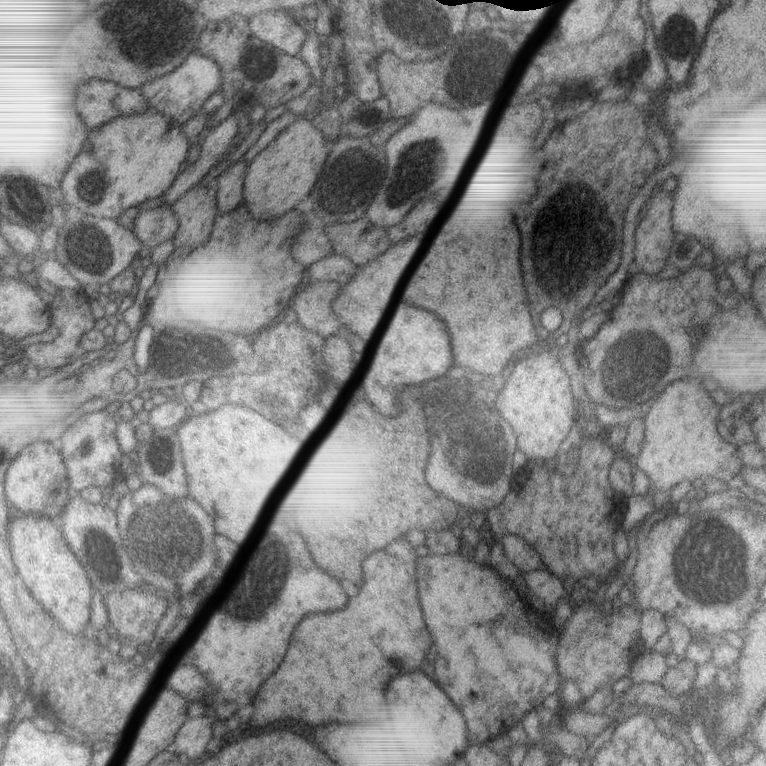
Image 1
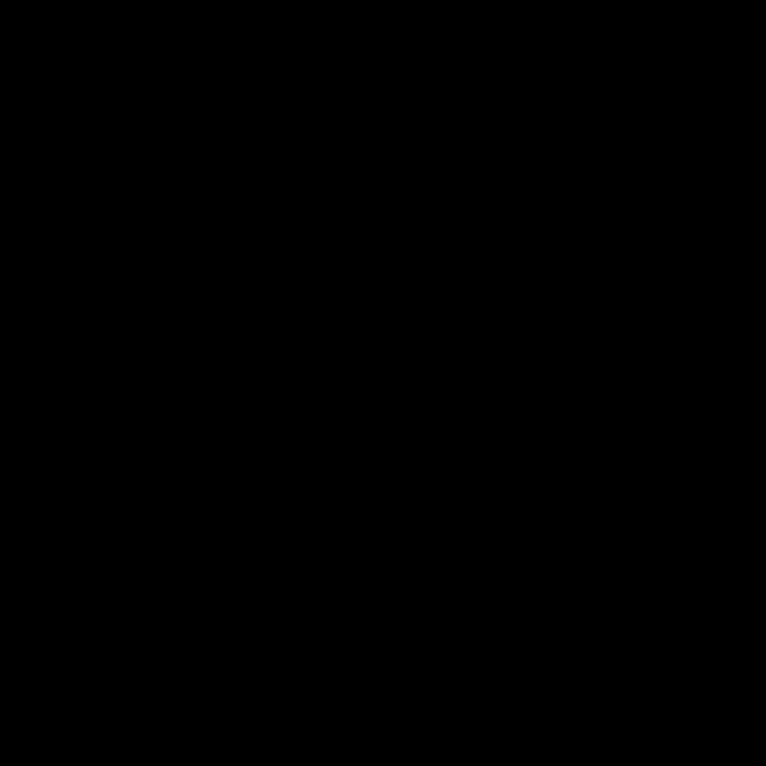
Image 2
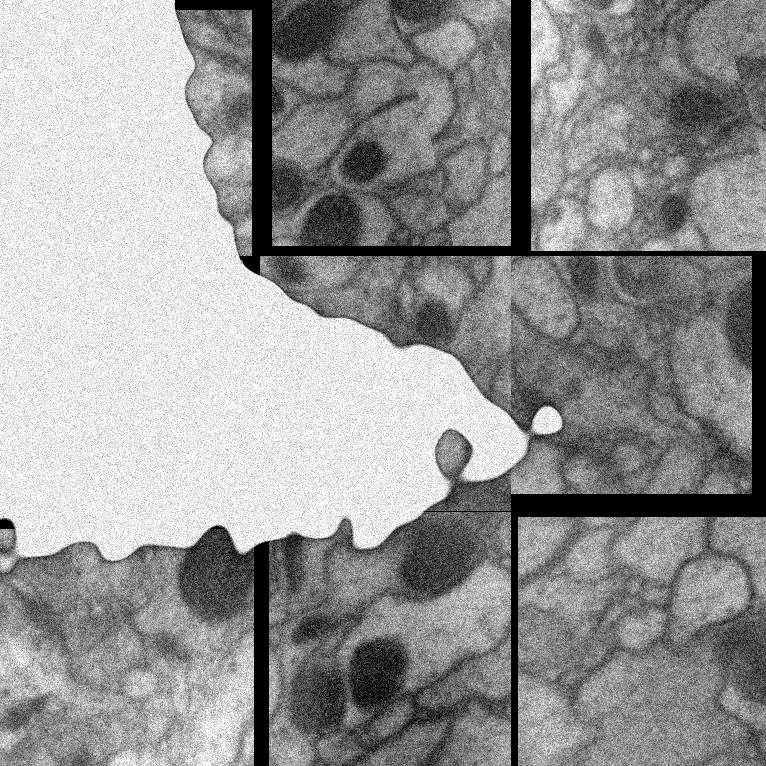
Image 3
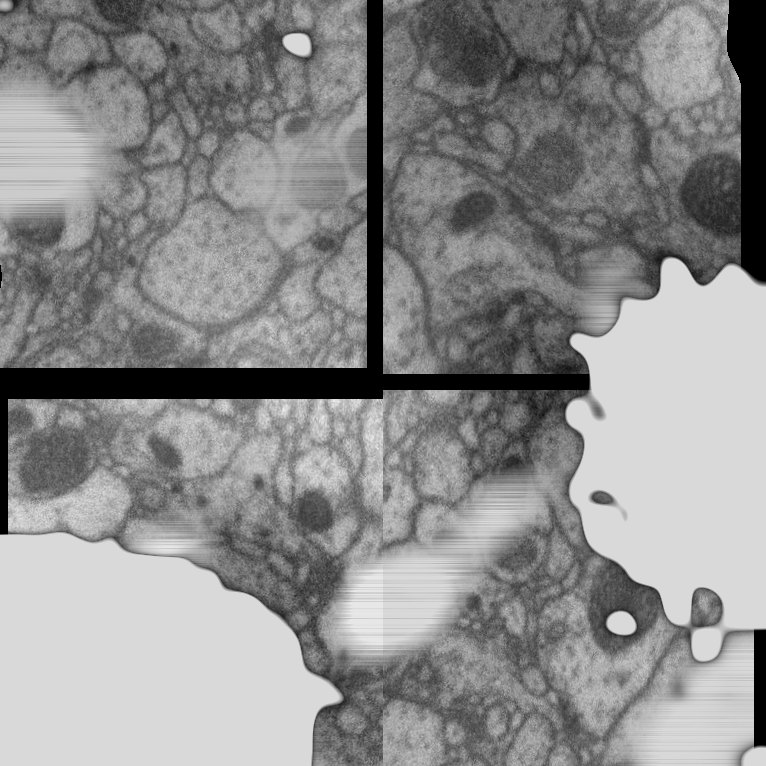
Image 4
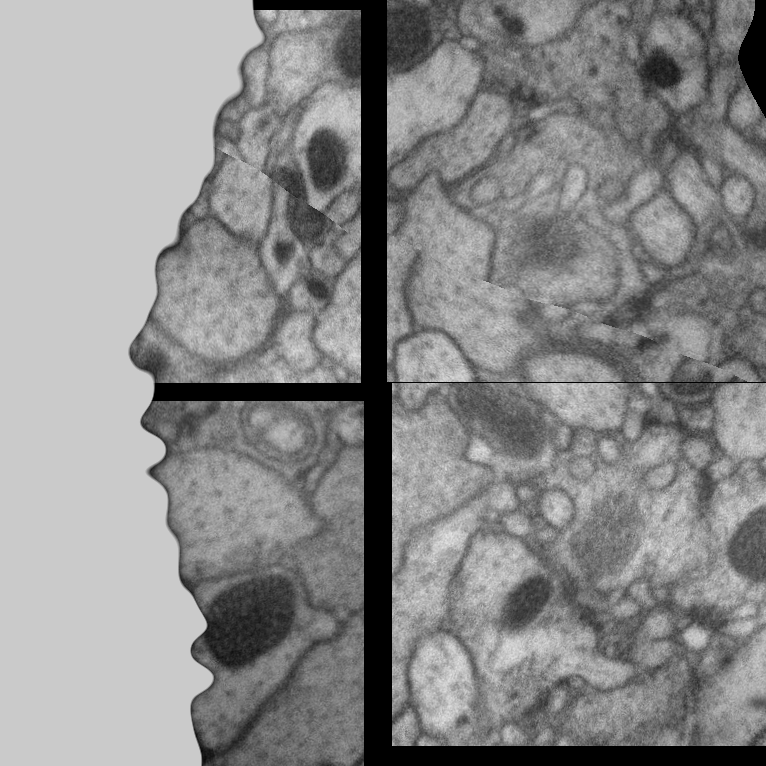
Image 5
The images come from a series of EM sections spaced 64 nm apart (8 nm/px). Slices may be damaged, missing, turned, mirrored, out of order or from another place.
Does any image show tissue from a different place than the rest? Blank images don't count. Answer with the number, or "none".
none

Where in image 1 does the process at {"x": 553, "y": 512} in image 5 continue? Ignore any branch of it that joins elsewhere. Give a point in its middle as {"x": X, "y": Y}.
{"x": 521, "y": 554}

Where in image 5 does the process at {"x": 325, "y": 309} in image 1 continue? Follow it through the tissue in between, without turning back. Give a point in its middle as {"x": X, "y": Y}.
{"x": 293, "y": 342}

